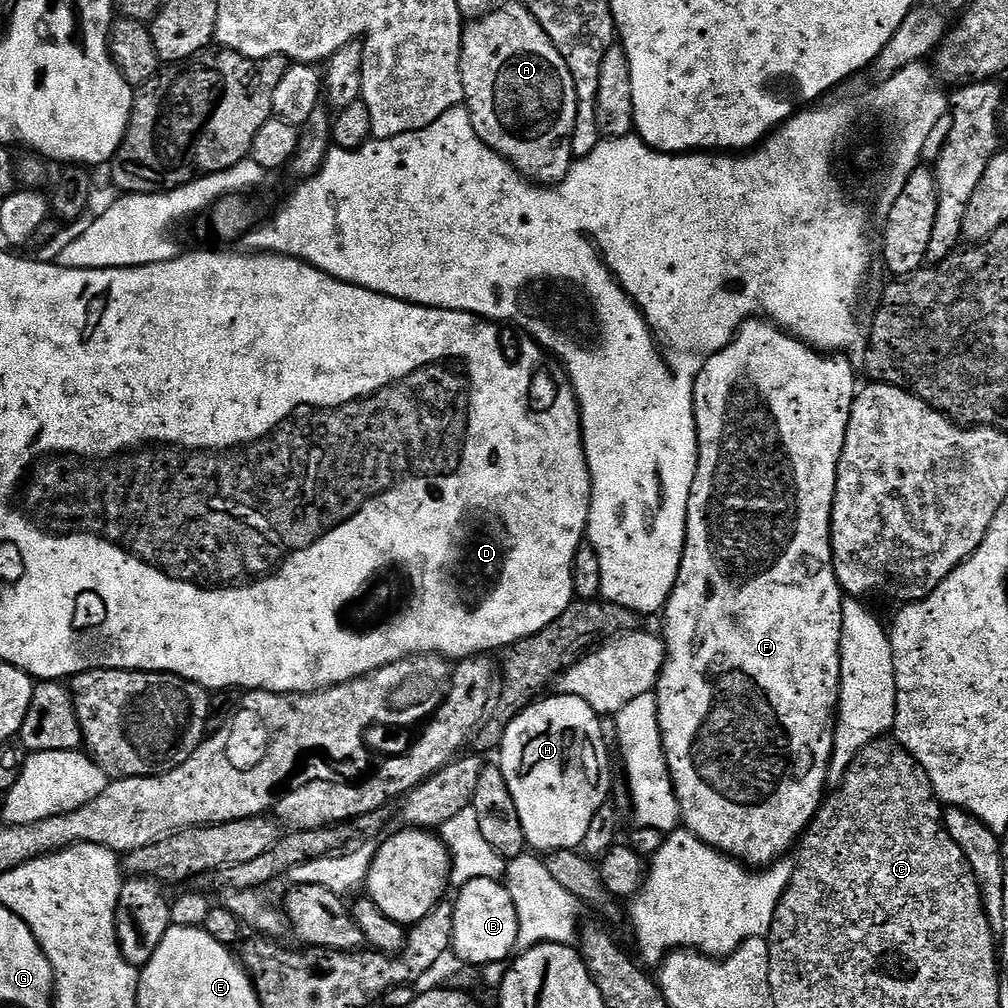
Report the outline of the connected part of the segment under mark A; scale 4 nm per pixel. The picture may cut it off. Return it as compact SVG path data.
M501 3L495 10L479 17L475 22L463 29L462 47L460 49L460 73L462 74L462 86L464 87L464 104L467 115L472 121L472 129L478 134L478 138L486 146L490 146L500 157L507 160L521 176L540 186L555 186L563 180L570 167L570 152L567 147L560 148L560 143L567 141L573 128L576 126L576 101L568 98L564 100L564 84L566 88L566 72L562 67L562 61L558 50L550 42L550 38L542 30L542 26L529 14L523 3Z

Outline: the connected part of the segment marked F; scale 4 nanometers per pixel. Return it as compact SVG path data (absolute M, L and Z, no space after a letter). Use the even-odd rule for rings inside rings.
M753 318L744 321L727 346L715 352L704 363L704 369L697 374L692 391L698 462L688 499L680 573L668 603L662 609L662 639L666 659L664 669L660 671L660 681L654 689L654 703L660 723L660 741L664 743L664 760L668 764L672 789L676 791L676 801L680 804L683 827L709 848L748 866L768 866L779 861L787 853L784 851L801 839L802 833L816 819L816 813L826 796L824 783L830 780L832 742L840 702L842 615L842 589L832 568L832 503L836 493L836 467L848 425L848 411L852 408L854 393L858 388L858 383L852 377L851 366L844 360L836 359L840 358L821 354L767 319Z

